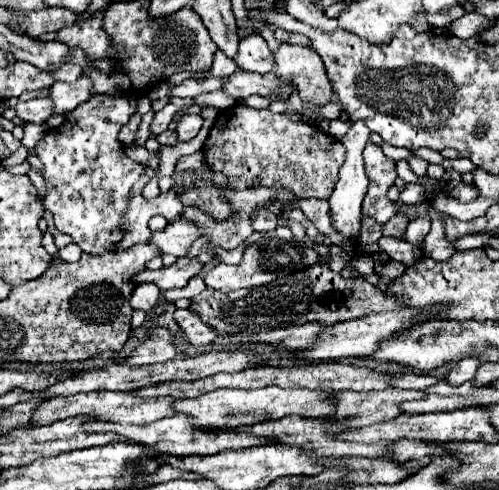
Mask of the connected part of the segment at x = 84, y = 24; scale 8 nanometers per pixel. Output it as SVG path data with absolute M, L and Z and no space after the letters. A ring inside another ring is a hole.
M102 16L82 20L58 32L58 40L68 46L80 46L88 58L102 58L108 52L110 38L102 30Z

